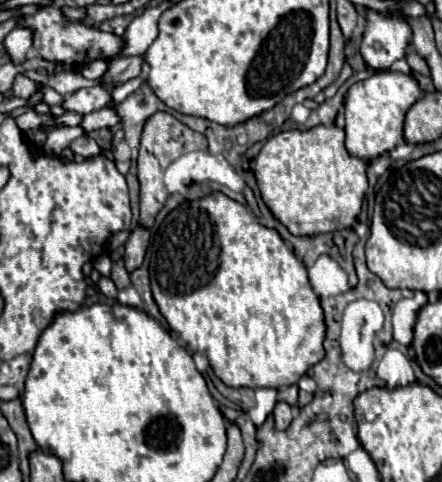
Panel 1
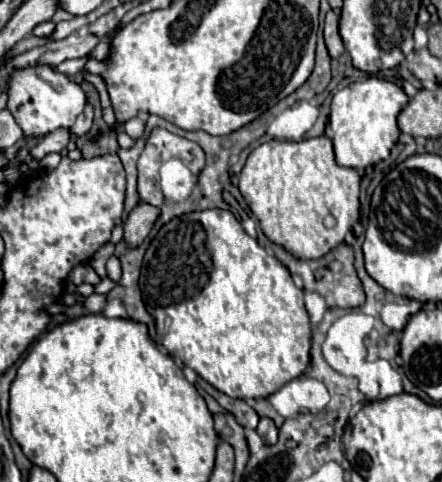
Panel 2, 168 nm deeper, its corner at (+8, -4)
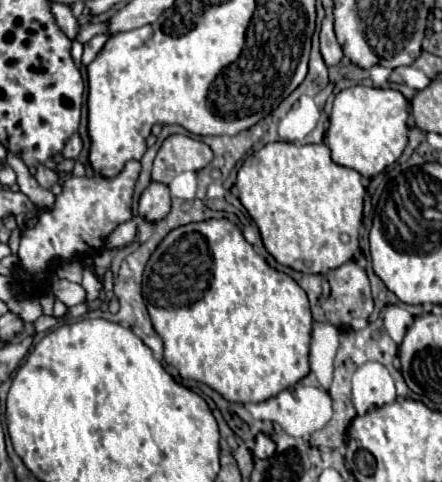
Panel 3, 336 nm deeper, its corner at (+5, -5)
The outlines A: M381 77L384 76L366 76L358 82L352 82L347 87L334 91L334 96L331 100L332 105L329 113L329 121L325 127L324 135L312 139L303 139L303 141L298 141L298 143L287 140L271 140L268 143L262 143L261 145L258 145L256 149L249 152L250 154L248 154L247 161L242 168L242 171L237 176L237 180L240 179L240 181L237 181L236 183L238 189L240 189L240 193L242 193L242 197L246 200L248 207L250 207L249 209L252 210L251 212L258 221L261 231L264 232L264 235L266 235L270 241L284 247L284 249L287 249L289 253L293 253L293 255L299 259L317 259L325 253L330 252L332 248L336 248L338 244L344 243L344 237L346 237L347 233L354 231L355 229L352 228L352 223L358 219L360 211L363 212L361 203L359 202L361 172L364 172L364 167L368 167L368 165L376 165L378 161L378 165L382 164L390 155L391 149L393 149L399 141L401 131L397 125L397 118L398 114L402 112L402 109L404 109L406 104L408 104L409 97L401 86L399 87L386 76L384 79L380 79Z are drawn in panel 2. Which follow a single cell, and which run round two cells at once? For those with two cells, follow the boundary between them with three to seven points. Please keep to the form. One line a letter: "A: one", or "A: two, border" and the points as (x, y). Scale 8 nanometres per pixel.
A: two, border (324, 135), (331, 140), (334, 159), (341, 166), (349, 166), (360, 172)

